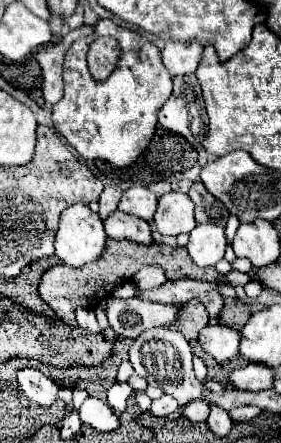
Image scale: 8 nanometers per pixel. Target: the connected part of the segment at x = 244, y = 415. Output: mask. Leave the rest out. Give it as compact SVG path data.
M235 407L235 409L231 409L229 411L229 417L233 419L233 421L251 421L251 419L255 419L257 415L259 415L261 411L257 409L257 407Z

